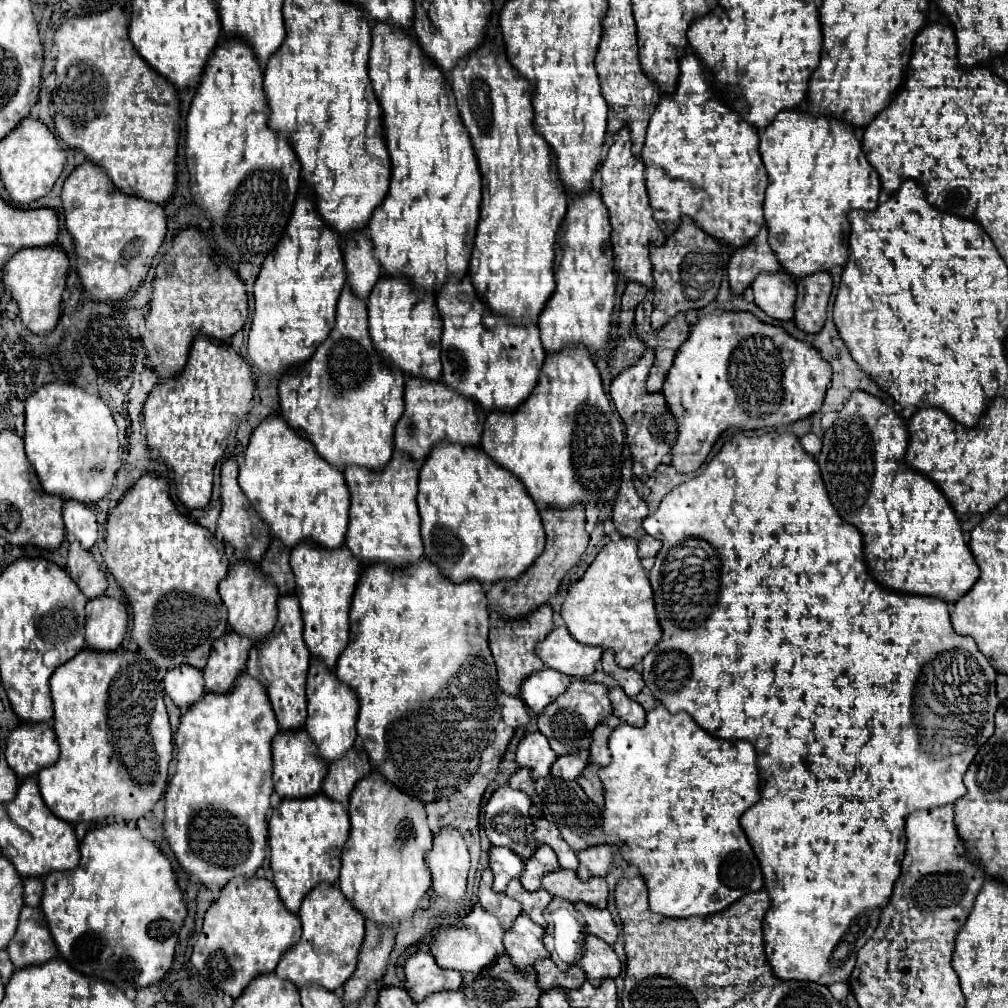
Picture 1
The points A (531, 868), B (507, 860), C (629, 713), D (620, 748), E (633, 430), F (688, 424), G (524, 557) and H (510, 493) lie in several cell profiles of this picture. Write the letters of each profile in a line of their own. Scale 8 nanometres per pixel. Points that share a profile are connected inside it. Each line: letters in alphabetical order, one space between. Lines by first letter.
A
B
C
D
E
F
G H

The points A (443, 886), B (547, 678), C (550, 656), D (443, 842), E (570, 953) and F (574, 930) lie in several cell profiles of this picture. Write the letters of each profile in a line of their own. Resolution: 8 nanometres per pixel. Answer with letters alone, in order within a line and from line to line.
A D
B
C
E F

